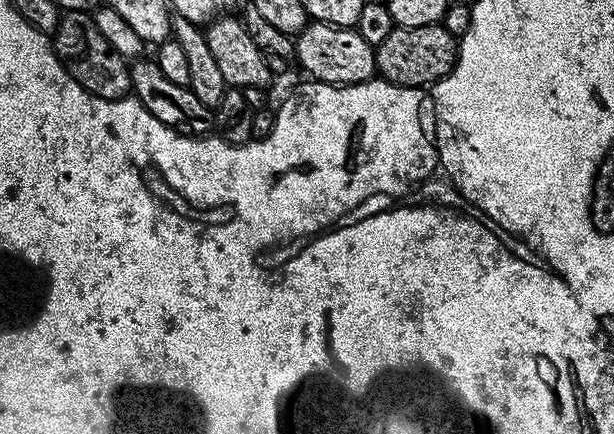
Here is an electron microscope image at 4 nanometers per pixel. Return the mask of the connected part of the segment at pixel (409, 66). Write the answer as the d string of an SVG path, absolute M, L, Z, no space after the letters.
M443 24L405 29L393 27L388 38L382 39L382 43L375 46L375 51L376 68L383 80L389 81L391 85L404 85L407 89L419 89L441 81L447 73L452 72L458 56L458 38L450 31L446 31Z

